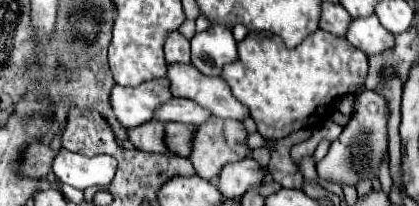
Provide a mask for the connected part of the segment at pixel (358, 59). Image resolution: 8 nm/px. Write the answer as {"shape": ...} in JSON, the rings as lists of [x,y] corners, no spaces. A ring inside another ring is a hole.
{"shape":[[[316,30],[296,48],[288,48],[272,32],[248,32],[238,44],[238,60],[228,64],[222,78],[254,118],[266,140],[286,138],[310,126],[310,118],[344,94],[356,94],[368,72],[368,56],[344,36]]]}

